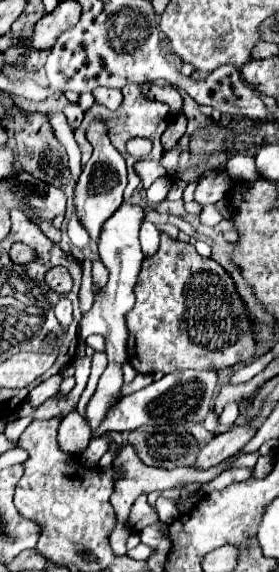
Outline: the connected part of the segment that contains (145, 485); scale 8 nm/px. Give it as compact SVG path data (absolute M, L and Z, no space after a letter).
M125 446L117 458L117 466L121 466L125 470L125 478L121 478L119 482L115 482L115 492L111 496L111 502L113 502L113 508L117 512L117 526L113 530L113 534L109 536L111 538L111 548L117 556L125 554L127 548L125 548L125 542L131 534L131 530L127 528L127 516L129 516L129 510L131 510L131 504L141 496L141 494L149 494L153 490L167 490L179 482L209 482L213 478L217 478L219 474L227 472L227 470L233 470L233 468L253 468L255 462L259 458L259 452L237 452L235 456L223 460L219 466L213 466L209 470L193 470L193 468L175 468L175 470L163 470L163 468L149 468L145 466L139 456L135 454L135 450L131 446Z

